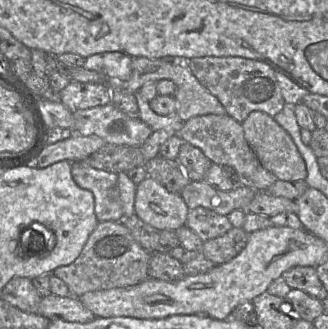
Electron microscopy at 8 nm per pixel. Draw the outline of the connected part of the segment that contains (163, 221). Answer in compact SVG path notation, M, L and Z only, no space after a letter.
M147 176L137 184L134 210L135 215L150 226L160 231L175 231L186 226L190 209L179 193L168 191Z

